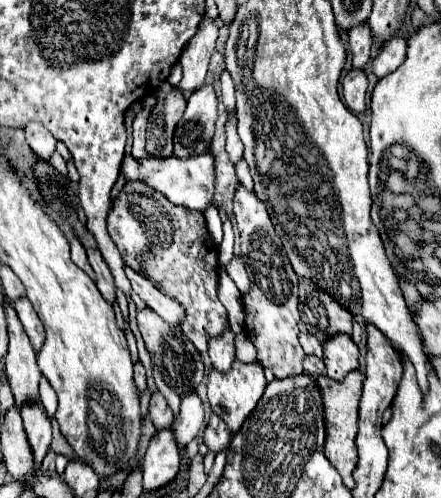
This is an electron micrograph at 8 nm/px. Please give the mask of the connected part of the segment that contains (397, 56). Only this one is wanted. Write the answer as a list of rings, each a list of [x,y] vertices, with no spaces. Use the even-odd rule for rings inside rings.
[[[393,38],[379,50],[377,58],[373,60],[373,74],[377,78],[385,78],[387,74],[391,74],[393,70],[397,70],[403,64],[405,54],[407,54],[407,40]]]

